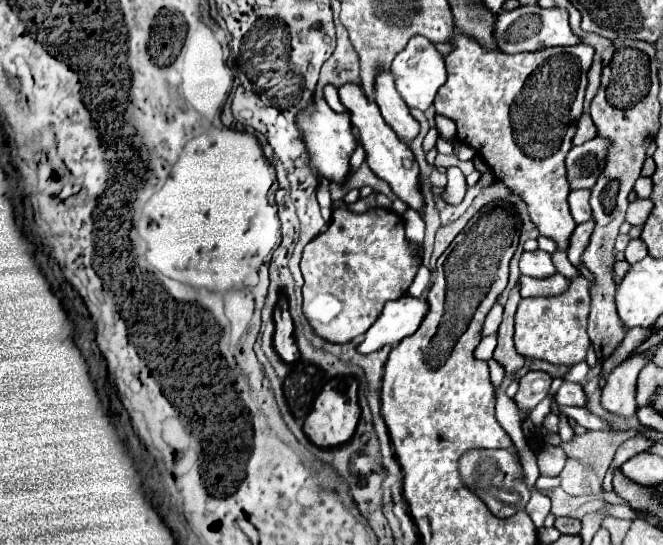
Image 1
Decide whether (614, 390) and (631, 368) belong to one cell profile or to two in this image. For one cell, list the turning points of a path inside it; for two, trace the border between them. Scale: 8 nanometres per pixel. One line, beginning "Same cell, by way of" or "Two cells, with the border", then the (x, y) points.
Same cell, by way of (620, 393)

